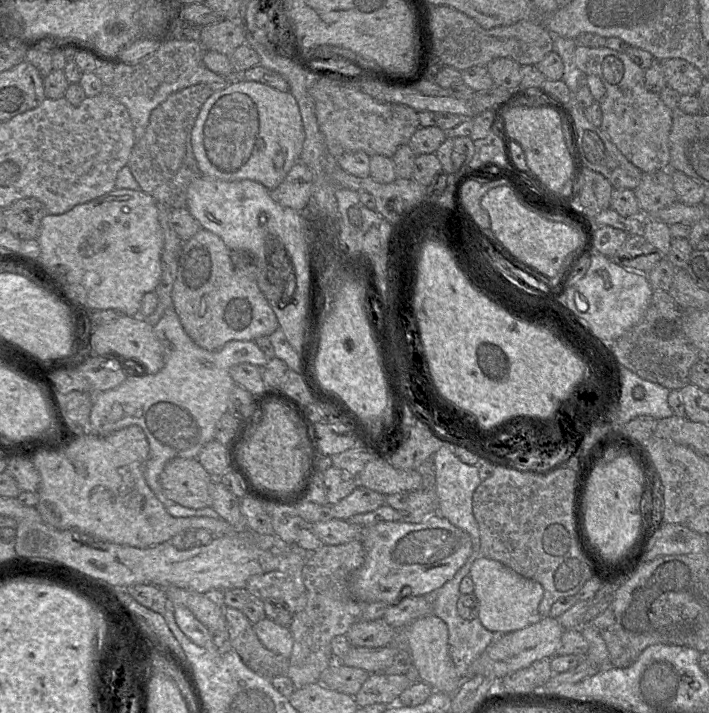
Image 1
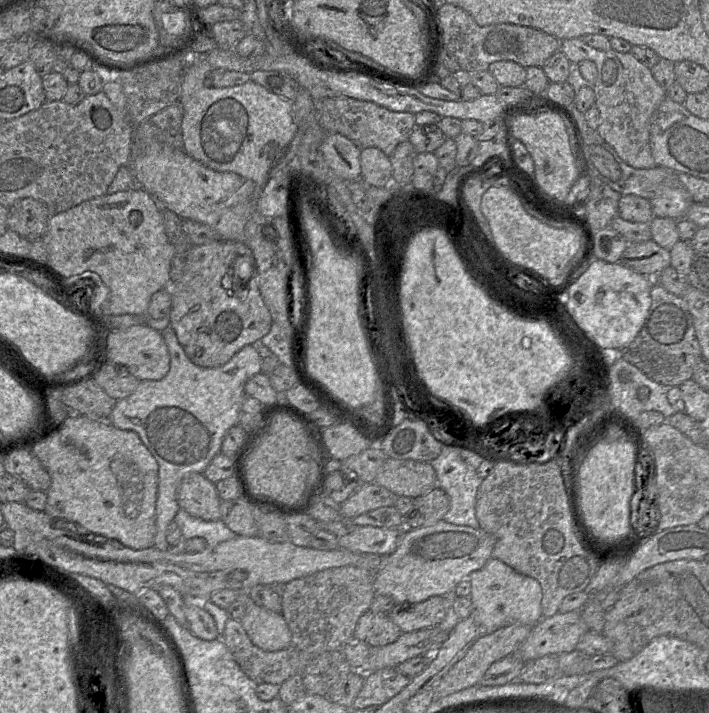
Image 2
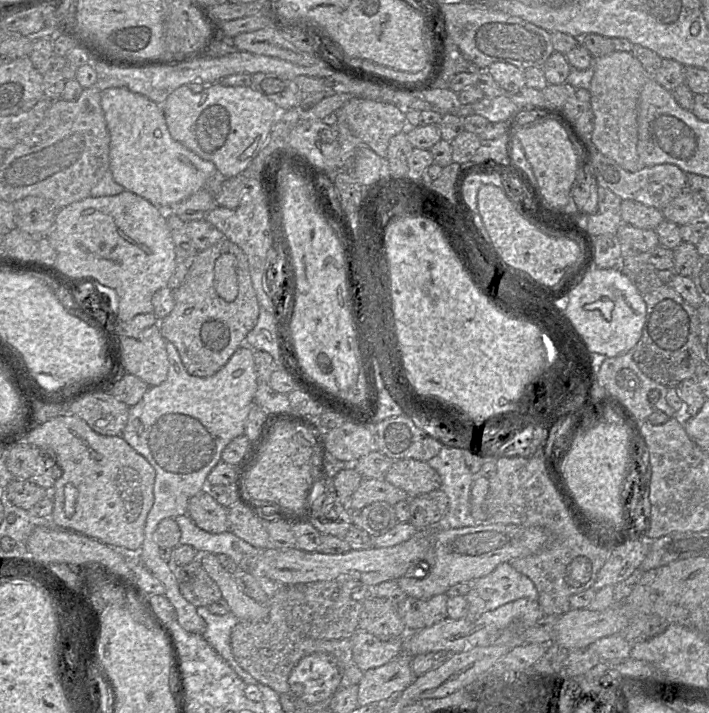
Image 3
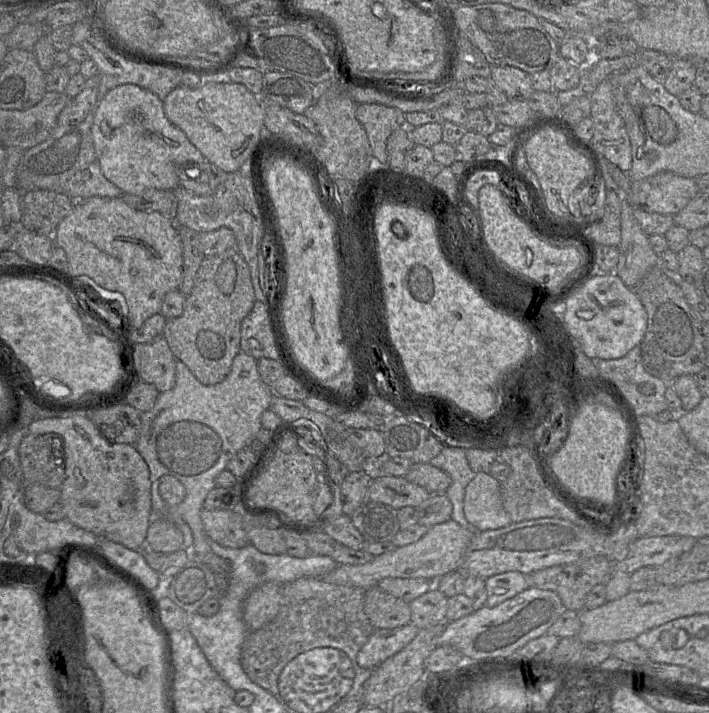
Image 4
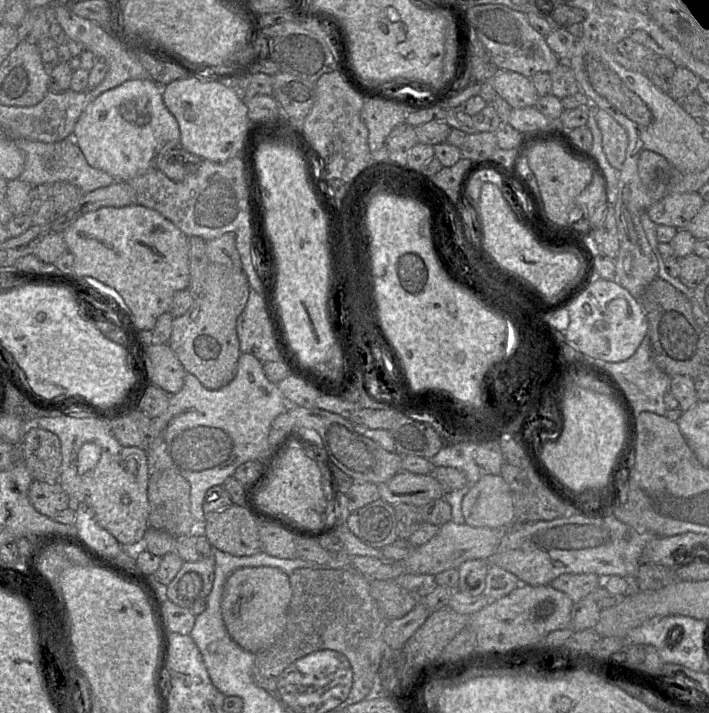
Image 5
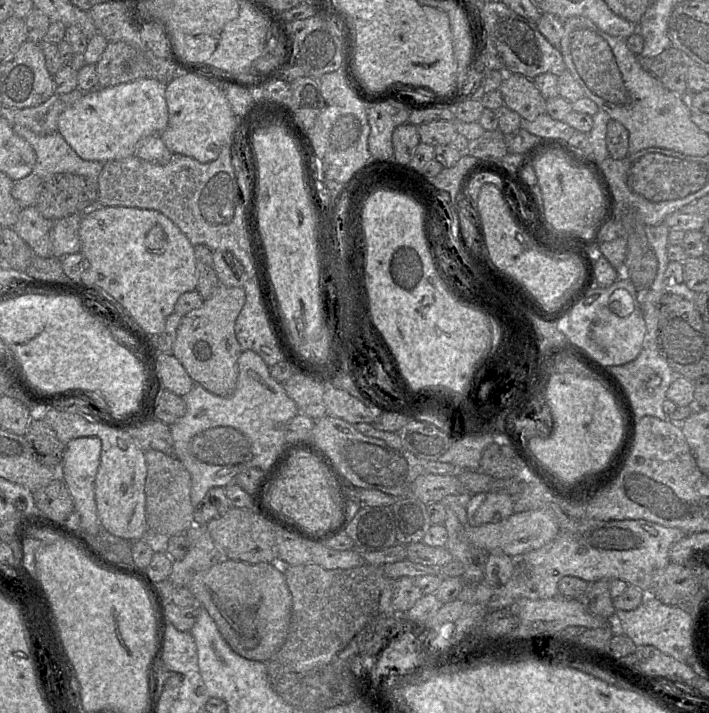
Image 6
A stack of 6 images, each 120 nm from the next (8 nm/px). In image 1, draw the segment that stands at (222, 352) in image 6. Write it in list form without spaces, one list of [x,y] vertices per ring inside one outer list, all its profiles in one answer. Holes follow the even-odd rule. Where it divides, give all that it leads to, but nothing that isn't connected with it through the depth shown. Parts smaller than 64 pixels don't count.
[[[202,228],[189,240],[183,241],[172,288],[172,307],[188,336],[199,347],[209,351],[220,350],[230,341],[248,341],[269,336],[279,327],[277,317],[256,281],[237,272],[231,262],[230,249],[223,240]]]

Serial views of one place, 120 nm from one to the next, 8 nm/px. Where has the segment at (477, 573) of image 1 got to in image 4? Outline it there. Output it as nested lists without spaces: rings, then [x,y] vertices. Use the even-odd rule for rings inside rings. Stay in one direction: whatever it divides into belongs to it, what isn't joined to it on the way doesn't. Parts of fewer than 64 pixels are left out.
[[[518,571],[497,574],[485,579],[487,591],[486,607],[493,608],[513,598],[528,587],[528,577]]]

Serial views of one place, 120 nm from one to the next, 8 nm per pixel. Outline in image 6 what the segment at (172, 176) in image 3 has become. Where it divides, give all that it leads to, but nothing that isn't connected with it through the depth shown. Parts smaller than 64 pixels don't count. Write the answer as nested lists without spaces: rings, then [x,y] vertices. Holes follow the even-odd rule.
[[[142,78],[115,86],[84,92],[84,96],[65,109],[58,118],[57,132],[84,160],[105,163],[134,156],[137,142],[146,136],[160,135],[169,119],[165,100],[166,85],[154,78]]]

